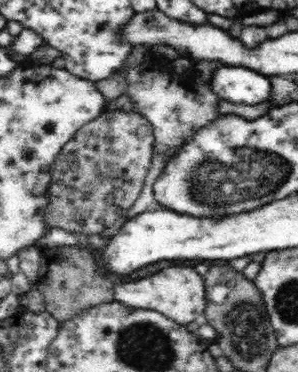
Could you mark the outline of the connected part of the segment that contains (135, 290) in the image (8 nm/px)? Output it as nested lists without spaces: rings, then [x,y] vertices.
[[[167,267],[151,277],[119,283],[114,285],[114,301],[139,307],[139,309],[153,309],[159,311],[177,323],[185,325],[195,321],[205,311],[205,285],[199,273],[195,273],[193,267]]]

